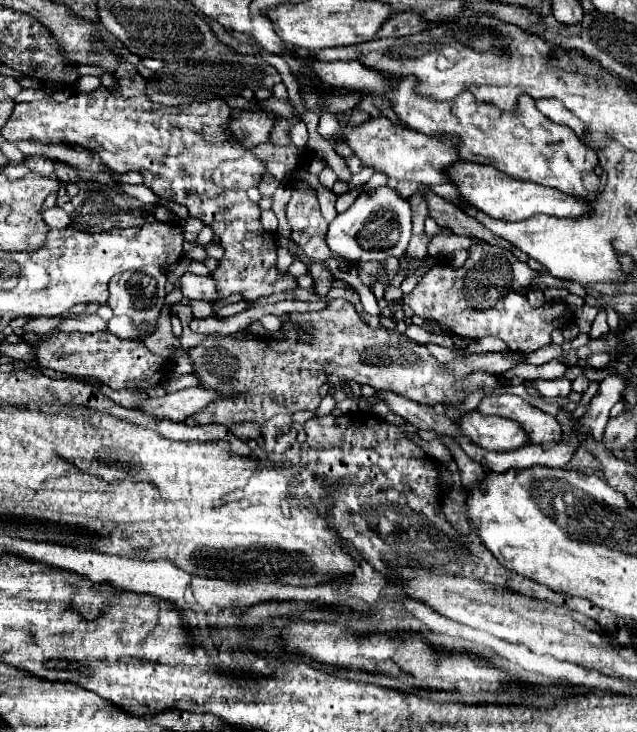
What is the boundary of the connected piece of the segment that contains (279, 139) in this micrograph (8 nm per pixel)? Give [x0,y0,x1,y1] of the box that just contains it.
[271,119,291,145]

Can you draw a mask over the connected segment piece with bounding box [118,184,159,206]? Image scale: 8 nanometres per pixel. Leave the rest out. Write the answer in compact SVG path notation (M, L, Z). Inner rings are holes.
M118 184L118 188L123 193L135 197L143 203L149 203L157 206L159 197L148 187L143 184L140 185L121 185Z

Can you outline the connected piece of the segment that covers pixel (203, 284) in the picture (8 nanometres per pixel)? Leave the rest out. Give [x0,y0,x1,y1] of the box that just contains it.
[179,273,219,301]

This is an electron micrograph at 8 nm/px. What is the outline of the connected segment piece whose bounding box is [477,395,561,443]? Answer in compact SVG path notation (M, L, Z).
M515 395L483 397L481 403L477 405L477 411L485 415L507 417L521 423L531 443L547 443L553 441L553 437L561 435L561 425L555 417L543 413L541 409L529 405L527 401Z

